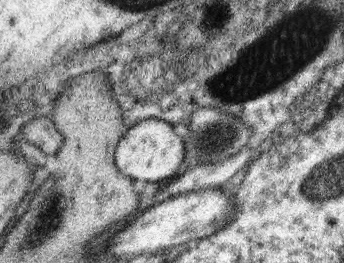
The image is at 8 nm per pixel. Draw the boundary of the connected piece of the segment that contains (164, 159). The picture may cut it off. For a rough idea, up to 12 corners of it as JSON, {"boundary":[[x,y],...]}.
{"boundary":[[142,120],[115,148],[118,170],[144,182],[177,174],[185,142]]}

